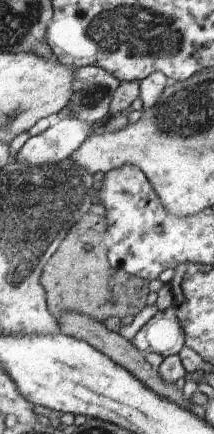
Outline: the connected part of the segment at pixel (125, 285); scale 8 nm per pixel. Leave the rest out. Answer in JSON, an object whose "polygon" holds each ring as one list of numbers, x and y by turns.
{"polygon":[[86,212,44,266,40,284,46,290,46,308,57,322,66,312,82,312,104,322,110,316,138,316,146,307,150,281,110,264,107,231,106,216]]}

